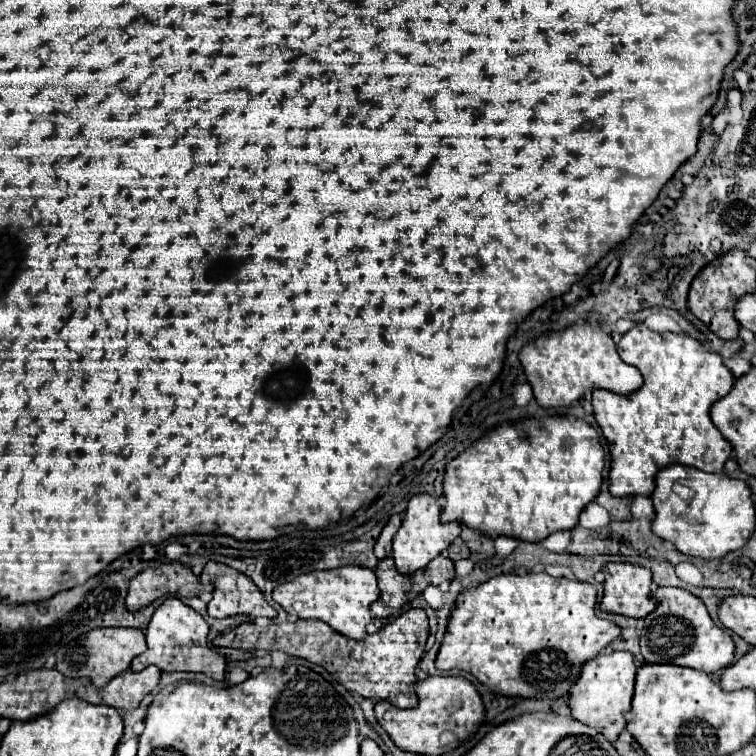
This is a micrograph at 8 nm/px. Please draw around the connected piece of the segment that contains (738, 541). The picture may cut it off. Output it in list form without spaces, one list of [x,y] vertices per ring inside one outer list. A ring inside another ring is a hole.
[[[681,464],[665,466],[655,474],[651,500],[655,506],[651,530],[659,538],[673,542],[673,546],[687,556],[721,558],[741,548],[755,530],[755,506],[749,486],[727,474],[709,474]]]

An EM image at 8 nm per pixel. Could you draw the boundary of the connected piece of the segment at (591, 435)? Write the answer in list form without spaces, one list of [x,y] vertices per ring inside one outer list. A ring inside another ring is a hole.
[[[547,416],[503,422],[445,466],[443,494],[447,504],[441,512],[441,522],[455,520],[483,534],[493,532],[497,536],[511,536],[527,542],[545,540],[559,530],[571,530],[577,526],[581,510],[599,494],[603,466],[605,452],[599,444],[599,434],[581,418],[571,420],[567,416]]]

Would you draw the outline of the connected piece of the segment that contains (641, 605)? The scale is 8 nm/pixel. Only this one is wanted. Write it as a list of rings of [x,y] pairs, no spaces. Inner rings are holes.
[[[609,562],[603,566],[605,574],[605,594],[599,604],[603,612],[623,614],[627,618],[645,618],[655,610],[655,602],[651,598],[651,570],[643,570],[641,566],[633,564],[621,564],[621,562]]]

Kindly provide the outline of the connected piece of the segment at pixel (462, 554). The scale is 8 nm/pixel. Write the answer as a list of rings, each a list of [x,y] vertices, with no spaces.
[[[457,538],[449,548],[447,548],[447,554],[449,558],[455,562],[455,560],[461,560],[461,558],[469,558],[469,548],[465,546],[465,542],[461,538]]]

